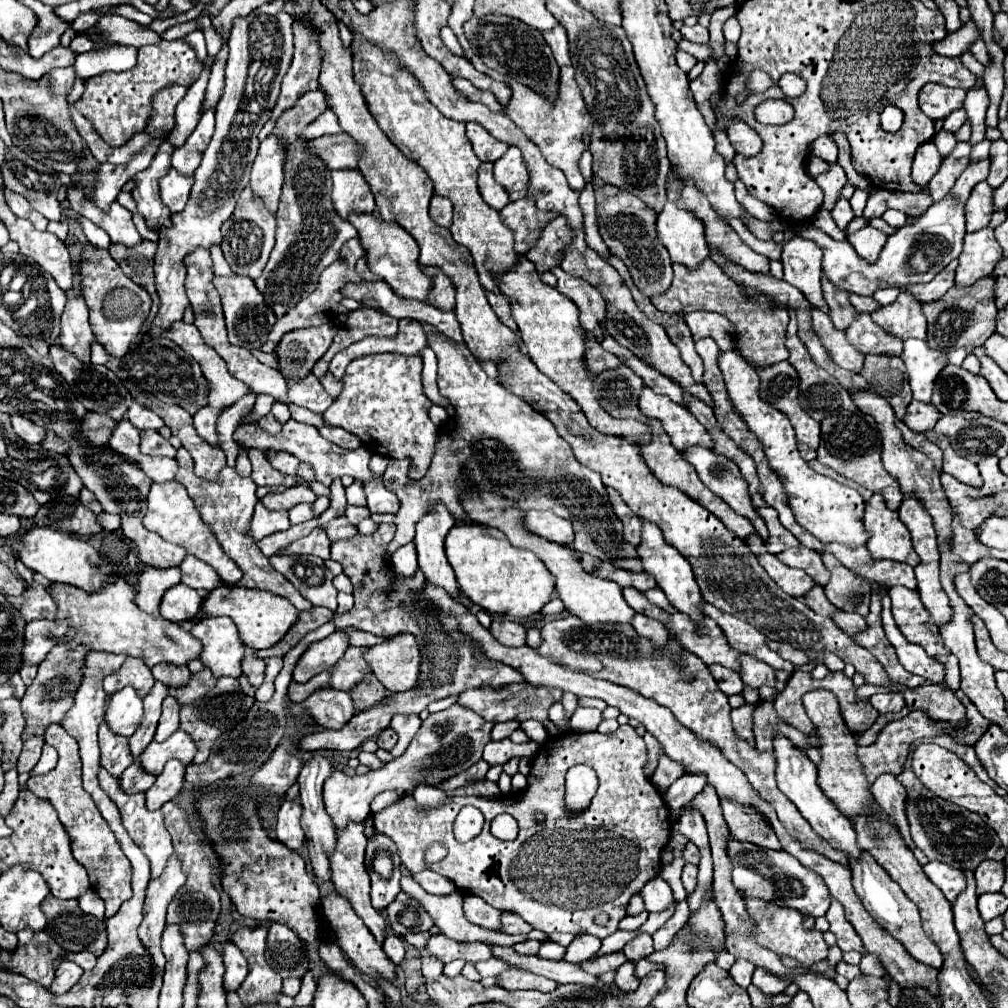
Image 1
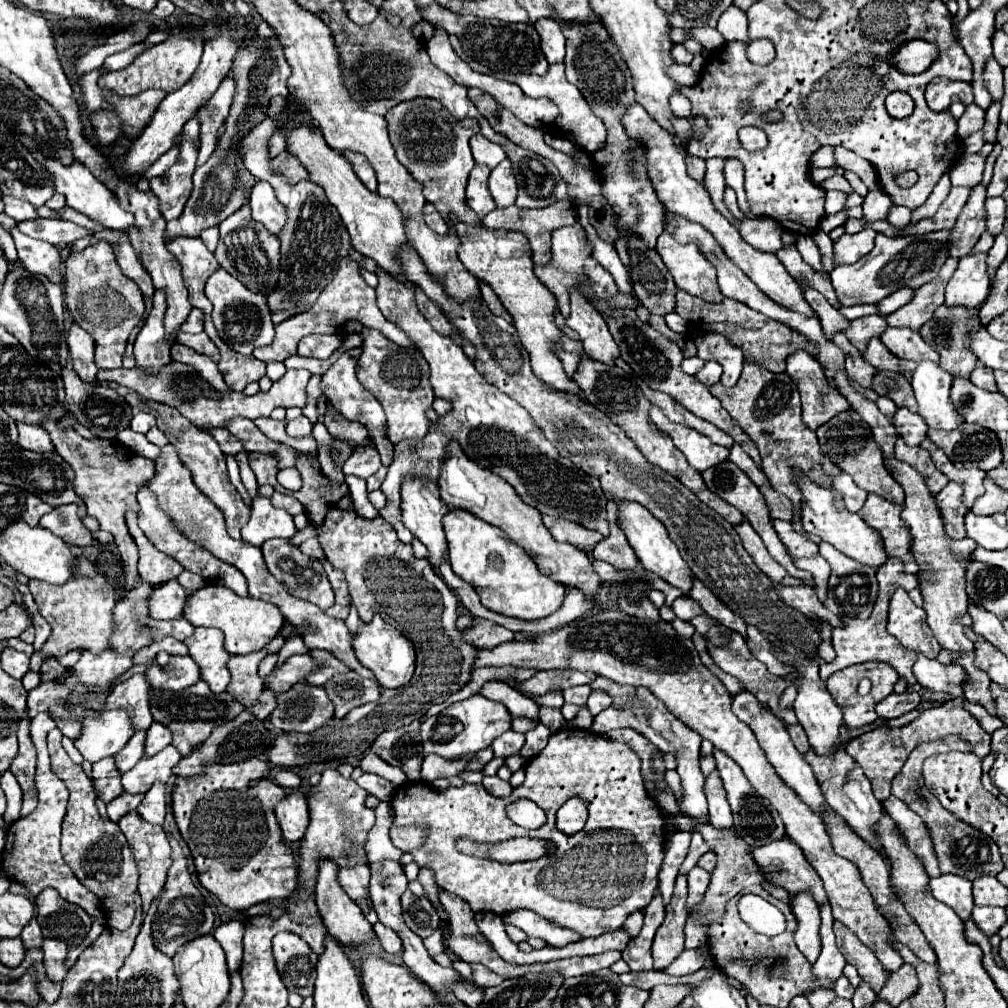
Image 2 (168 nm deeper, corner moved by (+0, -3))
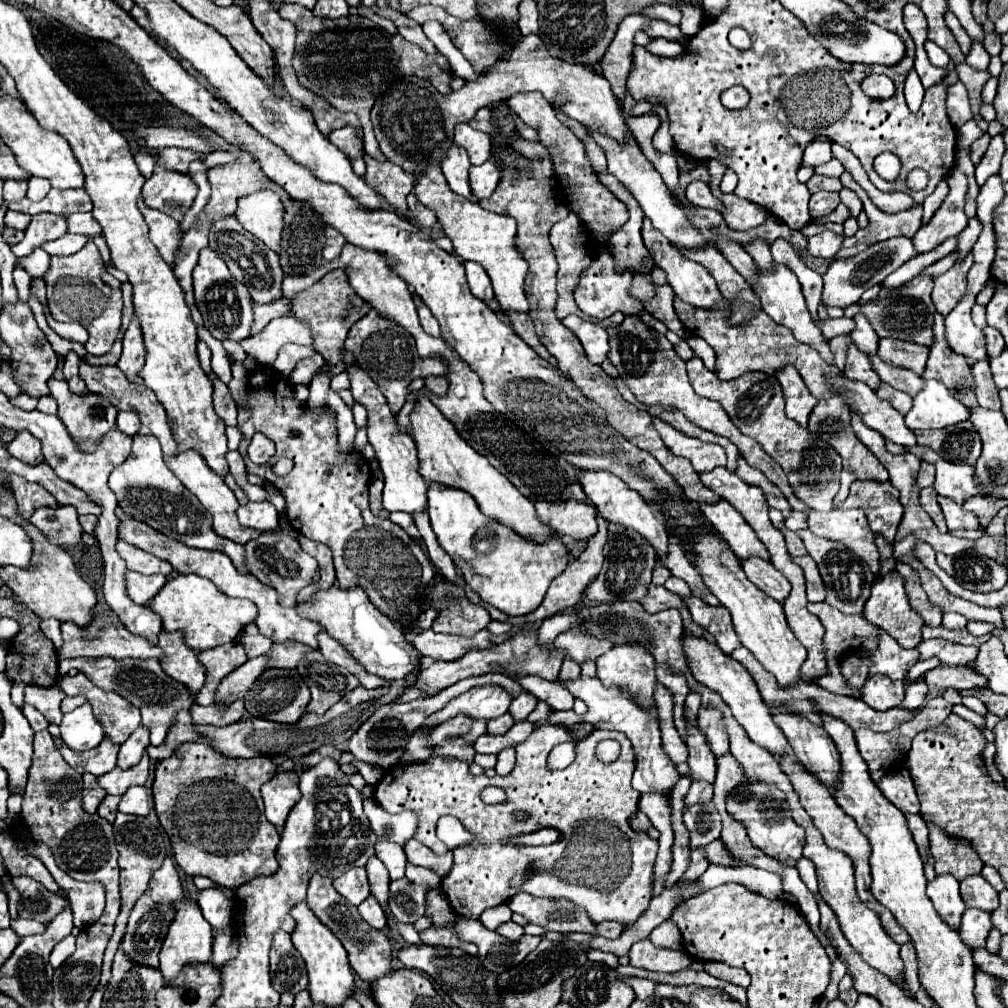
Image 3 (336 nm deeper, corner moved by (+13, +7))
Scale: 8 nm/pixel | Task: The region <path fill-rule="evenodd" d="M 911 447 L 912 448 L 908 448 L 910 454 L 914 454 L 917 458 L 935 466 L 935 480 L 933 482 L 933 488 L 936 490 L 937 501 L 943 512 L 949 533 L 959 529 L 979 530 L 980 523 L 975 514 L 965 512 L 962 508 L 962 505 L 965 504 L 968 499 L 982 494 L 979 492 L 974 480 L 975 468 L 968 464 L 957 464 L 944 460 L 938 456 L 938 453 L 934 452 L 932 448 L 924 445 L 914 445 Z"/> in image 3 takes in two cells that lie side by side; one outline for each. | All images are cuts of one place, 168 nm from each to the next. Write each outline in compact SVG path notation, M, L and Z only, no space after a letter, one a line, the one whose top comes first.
M924 445L911 447L908 448L910 454L935 466L933 488L937 495L963 505L968 499L982 494L976 486L975 468L972 466L944 460L932 448Z
M937 495L937 501L943 512L945 522L949 533L954 530L979 530L980 523L975 514L965 512L962 505L940 495Z

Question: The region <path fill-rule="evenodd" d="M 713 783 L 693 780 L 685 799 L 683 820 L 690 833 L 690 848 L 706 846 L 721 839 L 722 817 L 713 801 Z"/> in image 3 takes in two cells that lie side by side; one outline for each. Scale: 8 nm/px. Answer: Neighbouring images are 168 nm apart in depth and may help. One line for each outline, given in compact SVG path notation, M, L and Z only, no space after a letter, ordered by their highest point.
M693 780L691 788L685 799L685 809L697 803L706 803L713 799L714 785L713 783Z
M713 799L706 803L697 803L685 809L683 820L690 833L690 848L706 846L721 839L722 817L714 805Z

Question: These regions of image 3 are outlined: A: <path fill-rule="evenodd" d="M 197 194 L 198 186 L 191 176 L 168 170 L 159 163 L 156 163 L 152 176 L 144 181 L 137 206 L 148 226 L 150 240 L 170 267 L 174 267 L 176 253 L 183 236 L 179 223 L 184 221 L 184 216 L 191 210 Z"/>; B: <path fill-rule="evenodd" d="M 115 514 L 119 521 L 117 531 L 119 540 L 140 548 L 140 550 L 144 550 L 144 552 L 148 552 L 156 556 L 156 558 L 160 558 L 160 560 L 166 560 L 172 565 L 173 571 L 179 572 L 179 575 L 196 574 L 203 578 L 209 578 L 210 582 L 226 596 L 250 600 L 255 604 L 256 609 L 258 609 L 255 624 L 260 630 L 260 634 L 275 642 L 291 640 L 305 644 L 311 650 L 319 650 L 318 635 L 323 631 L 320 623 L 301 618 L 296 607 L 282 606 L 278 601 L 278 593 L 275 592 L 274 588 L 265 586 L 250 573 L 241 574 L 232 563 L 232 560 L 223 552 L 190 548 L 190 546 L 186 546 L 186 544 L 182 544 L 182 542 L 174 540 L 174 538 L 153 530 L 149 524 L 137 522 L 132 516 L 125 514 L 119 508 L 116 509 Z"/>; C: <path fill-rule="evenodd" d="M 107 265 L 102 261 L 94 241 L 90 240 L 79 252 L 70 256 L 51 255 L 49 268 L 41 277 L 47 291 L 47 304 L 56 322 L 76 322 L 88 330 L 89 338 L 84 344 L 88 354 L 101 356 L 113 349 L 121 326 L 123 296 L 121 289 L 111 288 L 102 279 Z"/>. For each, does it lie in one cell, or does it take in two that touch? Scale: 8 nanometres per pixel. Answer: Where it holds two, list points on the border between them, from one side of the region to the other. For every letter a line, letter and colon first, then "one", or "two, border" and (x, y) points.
A: two, border (141, 194), (143, 200), (150, 207), (166, 213), (179, 222)
B: one
C: one

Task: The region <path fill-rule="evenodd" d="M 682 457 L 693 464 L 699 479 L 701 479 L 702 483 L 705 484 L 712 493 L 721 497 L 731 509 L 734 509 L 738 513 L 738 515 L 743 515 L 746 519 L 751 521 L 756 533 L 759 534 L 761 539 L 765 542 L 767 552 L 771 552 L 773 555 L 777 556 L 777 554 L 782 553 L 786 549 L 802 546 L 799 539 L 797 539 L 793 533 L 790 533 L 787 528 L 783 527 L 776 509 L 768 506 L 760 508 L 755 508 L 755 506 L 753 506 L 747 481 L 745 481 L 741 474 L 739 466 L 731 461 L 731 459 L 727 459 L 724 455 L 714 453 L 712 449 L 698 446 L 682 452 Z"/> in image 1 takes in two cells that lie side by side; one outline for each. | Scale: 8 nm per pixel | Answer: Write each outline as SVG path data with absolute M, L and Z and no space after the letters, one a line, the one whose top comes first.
M693 447L690 450L682 452L682 457L689 461L689 463L693 464L699 479L701 479L702 483L705 484L706 487L715 493L718 497L721 497L731 509L734 509L738 515L743 515L746 519L751 521L753 527L757 534L761 536L761 539L767 544L769 539L769 530L755 506L752 504L751 494L749 494L749 488L747 481L745 481L743 475L741 474L741 470L739 470L739 466L735 464L735 462L731 461L731 459L727 459L724 455L719 455L718 453L714 453L712 449L707 449L703 447Z
M764 506L756 508L759 516L765 520L767 528L769 530L769 539L767 541L767 552L771 552L773 555L782 553L786 549L797 548L802 546L802 543L783 527L783 524L780 522L776 509L772 507Z

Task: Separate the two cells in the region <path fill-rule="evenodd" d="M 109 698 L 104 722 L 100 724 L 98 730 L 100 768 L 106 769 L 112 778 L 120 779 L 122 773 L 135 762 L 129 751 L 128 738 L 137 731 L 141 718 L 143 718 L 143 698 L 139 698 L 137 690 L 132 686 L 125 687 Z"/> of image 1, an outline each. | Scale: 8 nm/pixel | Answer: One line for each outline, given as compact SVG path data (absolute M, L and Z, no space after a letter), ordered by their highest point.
M132 686L125 687L110 696L107 703L104 723L114 735L131 737L137 731L143 718L143 698Z
M102 722L98 730L100 749L100 768L107 770L112 778L120 779L121 775L135 762L129 751L128 738L114 735Z

